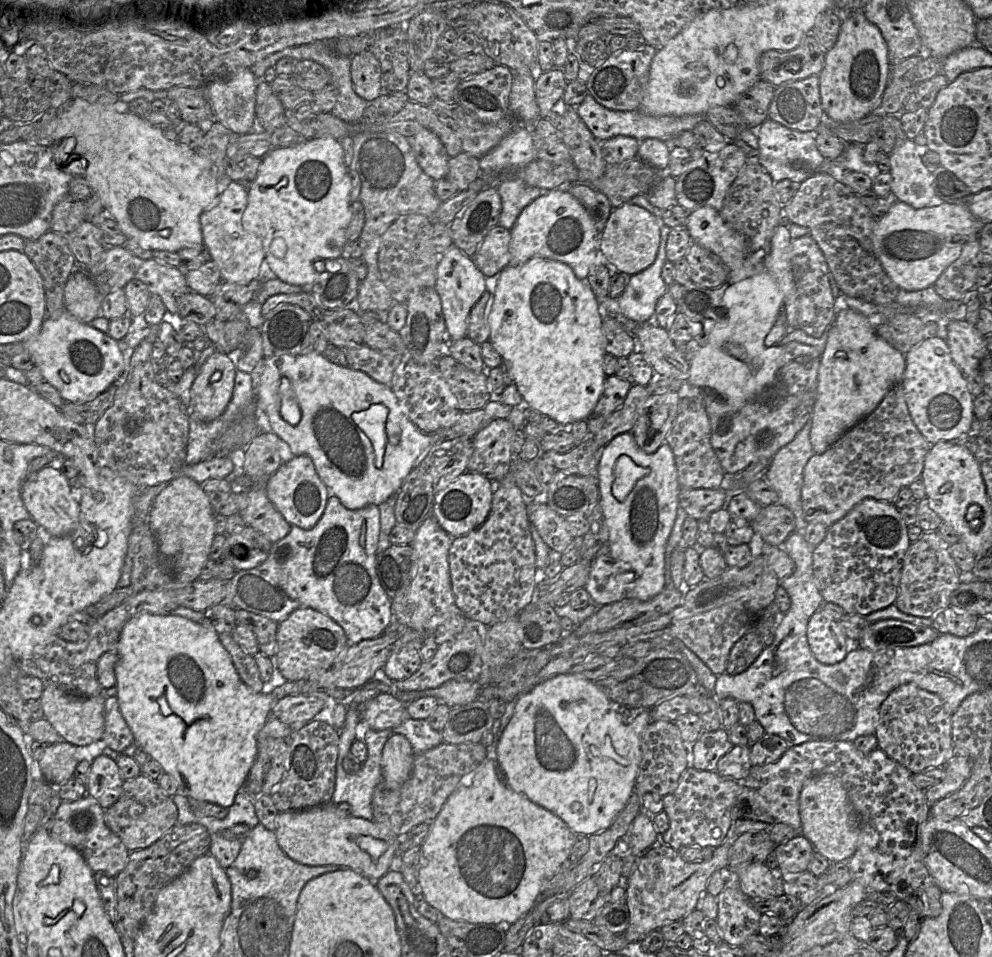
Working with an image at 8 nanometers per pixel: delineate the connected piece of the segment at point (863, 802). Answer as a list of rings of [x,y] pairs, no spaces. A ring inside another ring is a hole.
[[[808,741],[791,746],[774,763],[753,766],[745,780],[737,780],[742,786],[755,789],[767,804],[768,813],[776,823],[788,824],[802,832],[799,812],[799,796],[806,780],[823,774],[833,774],[840,778],[852,806],[859,817],[860,837],[858,847],[847,864],[854,879],[861,882],[867,890],[880,893],[891,892],[907,903],[912,910],[923,917],[937,917],[942,911],[942,893],[931,877],[924,862],[922,850],[922,829],[930,817],[930,804],[925,791],[912,781],[912,773],[903,765],[889,758],[880,748],[869,754],[860,752],[851,741]]]

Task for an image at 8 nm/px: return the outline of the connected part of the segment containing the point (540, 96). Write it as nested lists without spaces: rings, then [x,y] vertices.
[[[553,68],[543,72],[535,81],[535,95],[540,118],[545,118],[557,105],[565,105],[562,102],[562,97],[567,83],[562,68]]]

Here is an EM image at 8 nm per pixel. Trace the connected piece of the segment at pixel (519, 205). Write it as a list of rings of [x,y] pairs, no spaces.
[[[513,177],[500,182],[497,191],[502,203],[498,225],[510,230],[522,210],[549,190],[529,186],[521,178]]]

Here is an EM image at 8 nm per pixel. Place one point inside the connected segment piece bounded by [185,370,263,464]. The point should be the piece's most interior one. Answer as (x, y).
(239, 424)

